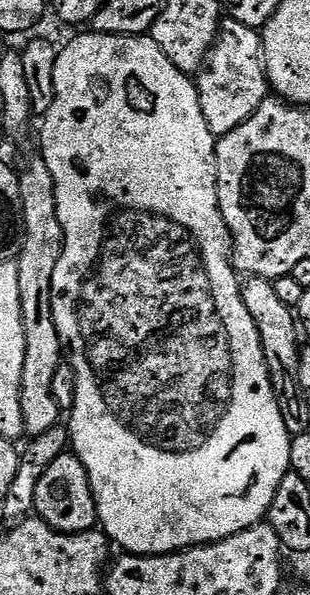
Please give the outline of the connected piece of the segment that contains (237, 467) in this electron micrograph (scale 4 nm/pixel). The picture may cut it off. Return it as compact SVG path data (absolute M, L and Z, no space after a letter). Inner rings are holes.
M87 29L87 30L84 30L84 31L87 31L87 32L85 32L85 33L84 33L84 35L79 35L79 36L77 36L77 37L76 37L76 39L71 39L71 40L69 40L69 41L68 41L68 43L67 43L67 44L65 44L65 45L64 45L64 47L62 47L62 46L60 46L60 47L59 47L59 48L58 48L58 52L59 52L59 56L58 56L58 57L57 57L57 61L56 61L56 62L55 62L55 68L54 68L54 69L53 69L53 89L54 89L54 90L55 90L55 96L54 96L54 97L53 97L53 105L49 105L49 109L48 109L48 110L47 110L47 113L46 113L46 115L44 115L44 116L42 116L42 119L41 119L41 123L43 123L43 128L41 128L41 129L40 129L40 131L39 131L39 143L40 143L40 145L41 145L41 146L43 146L43 148L41 148L41 154L42 154L42 157L43 157L43 160L44 160L44 161L45 161L45 165L46 165L46 166L47 166L47 168L48 168L48 169L49 169L49 173L50 173L50 174L51 174L51 176L52 176L52 177L53 177L53 185L54 185L54 186L55 186L55 200L56 200L56 201L57 201L57 217L58 217L58 218L59 218L59 220L60 220L60 221L61 221L61 229L62 229L62 230L63 230L63 252L62 252L62 253L61 253L61 257L60 257L60 258L59 258L59 260L58 260L58 261L57 261L57 269L53 269L53 285L52 285L52 286L51 286L51 300L52 300L52 301L53 301L53 321L54 321L54 322L55 322L55 324L56 324L56 325L57 325L57 333L58 333L58 334L59 334L59 336L60 336L60 337L61 337L61 345L62 345L62 346L63 346L63 349L64 349L64 352L65 352L65 355L66 355L66 358L67 358L67 359L68 359L68 360L69 360L69 362L70 362L70 364L71 364L71 368L72 368L72 369L74 369L74 370L75 370L75 380L76 380L76 381L77 381L77 389L76 389L76 390L75 390L75 404L73 404L73 405L72 405L72 407L71 407L71 409L70 409L70 412L69 412L69 418L71 418L71 423L70 423L70 422L69 422L69 447L70 447L70 450L71 450L71 451L72 451L72 452L73 452L73 454L75 454L75 456L77 456L77 457L78 457L78 459L79 459L79 460L80 460L80 461L81 461L81 465L85 465L85 469L86 469L86 470L87 470L87 472L88 472L88 473L89 473L89 481L90 481L90 482L91 482L91 492L92 492L92 493L93 493L93 497L94 497L94 498L95 498L95 508L96 508L96 509L97 509L97 513L98 513L98 514L99 514L99 518L98 518L98 520L97 520L97 523L98 523L98 526L99 526L99 527L100 527L100 528L101 528L101 530L102 530L102 532L103 532L103 534L104 534L104 535L106 535L106 536L107 536L107 538L108 538L108 540L110 540L110 542L111 542L111 543L112 543L112 544L114 544L114 546L115 546L115 543L116 543L116 545L117 545L117 546L119 546L119 547L123 547L123 548L119 548L119 549L122 549L122 550L123 550L123 551L124 551L124 552L127 552L127 553L130 553L130 554L133 554L133 555L172 555L172 553L173 553L173 552L175 552L175 551L187 551L187 550L188 550L188 549L189 549L189 548L190 548L190 547L204 547L204 546L205 546L205 545L206 545L206 544L207 544L207 543L216 543L216 542L217 542L217 541L221 541L221 540L222 540L222 539L224 539L224 538L225 538L225 537L233 537L233 533L241 533L241 532L242 532L242 531L244 531L244 530L245 530L245 529L249 529L249 528L250 528L250 527L252 527L252 526L253 526L253 525L257 525L257 524L258 524L258 523L262 523L262 522L264 522L264 520L266 520L266 517L267 517L267 510L268 510L268 509L270 509L270 508L271 508L271 506L272 506L272 505L273 505L273 496L275 496L275 494L276 494L276 493L277 493L277 485L281 485L281 481L282 481L282 480L283 480L283 479L284 479L284 478L285 478L285 476L287 476L287 473L288 473L288 471L290 471L290 470L291 470L291 462L290 462L290 461L289 461L289 449L290 449L290 448L291 448L291 437L292 437L292 436L291 436L291 435L290 435L290 433L288 433L288 432L287 432L287 430L286 430L286 429L285 429L285 421L281 421L281 409L280 409L280 408L279 408L279 406L278 406L278 405L277 405L277 397L276 397L276 396L275 396L275 394L274 394L274 393L273 393L273 385L272 385L272 384L271 384L271 378L270 378L270 377L269 377L269 369L268 369L268 368L267 368L267 366L266 366L266 365L265 365L265 353L264 353L264 352L263 352L263 350L262 350L262 349L261 349L261 337L260 337L260 336L259 336L259 330L258 330L258 329L257 329L257 325L253 325L253 317L249 317L249 309L245 309L245 301L244 301L244 300L243 300L243 292L242 292L242 290L241 290L241 279L240 279L240 276L239 276L239 275L238 275L238 274L237 274L237 272L236 272L236 270L235 270L235 268L234 268L234 266L233 266L233 259L232 259L232 256L231 256L231 255L230 255L230 254L229 254L229 236L228 236L228 233L227 233L227 226L226 226L226 225L225 225L225 221L224 221L224 220L223 220L223 218L222 218L222 217L221 217L221 213L220 213L220 212L219 212L219 198L218 198L218 197L217 197L217 157L216 157L216 156L215 156L215 144L216 144L216 142L217 142L217 137L216 137L216 135L214 135L214 134L213 134L213 133L212 133L212 132L211 132L211 130L210 130L210 129L209 129L209 125L205 125L205 113L201 113L201 105L200 105L200 104L199 104L199 89L198 89L198 86L197 86L197 83L196 83L196 80L195 80L195 79L194 79L194 78L192 78L192 76L191 76L191 75L190 75L190 74L188 74L188 72L186 72L186 71L182 71L182 70L181 70L181 69L177 69L177 65L173 65L173 61L169 61L169 57L165 57L165 53L161 53L161 45L157 45L157 41L153 41L153 40L152 40L152 39L151 39L151 36L150 36L150 34L145 34L145 35L110 35L110 34L109 34L109 33L101 33L101 32L100 32L100 31L96 31L96 30L94 30L94 29Z

